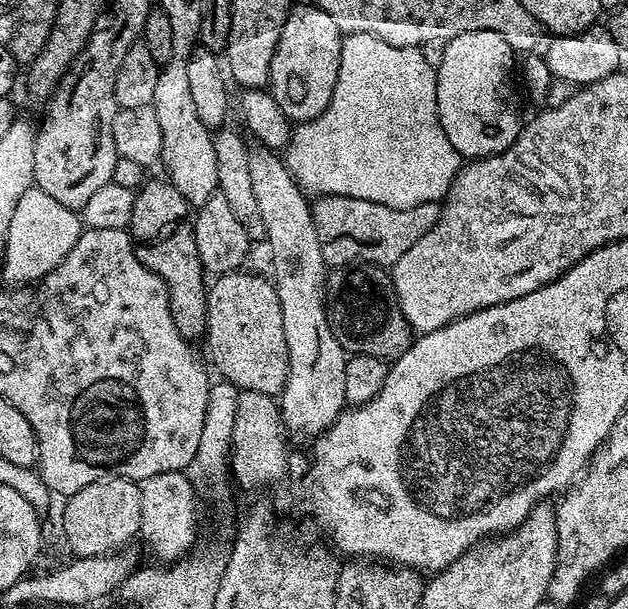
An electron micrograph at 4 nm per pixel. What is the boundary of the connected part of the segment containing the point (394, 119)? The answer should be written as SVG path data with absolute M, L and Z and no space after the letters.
M371 34L343 37L340 76L328 108L316 120L295 125L284 151L286 167L307 195L352 196L397 210L416 208L425 202L441 203L445 199L464 162L456 148L448 144L438 119L435 63L422 54L425 53L417 46L399 48L384 44L384 40Z

